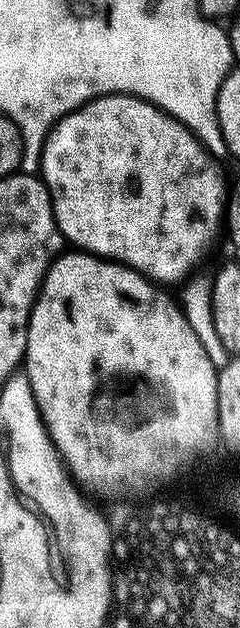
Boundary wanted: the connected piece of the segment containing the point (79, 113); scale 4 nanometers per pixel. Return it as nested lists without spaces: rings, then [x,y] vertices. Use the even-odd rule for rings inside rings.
[[[102,95],[90,103],[77,107],[71,115],[66,115],[59,123],[50,128],[50,134],[42,144],[42,162],[40,164],[40,178],[50,190],[50,197],[54,201],[54,216],[58,228],[62,230],[63,240],[75,243],[75,248],[91,255],[97,255],[116,263],[125,263],[126,266],[142,272],[143,275],[159,284],[167,285],[173,279],[181,277],[182,273],[206,251],[210,243],[210,234],[214,227],[210,222],[213,219],[223,218],[224,195],[222,199],[222,175],[214,165],[201,141],[178,119],[167,115],[165,111],[149,103],[147,99],[138,99],[135,95]]]

